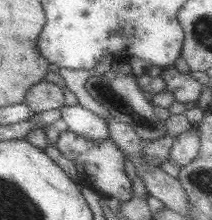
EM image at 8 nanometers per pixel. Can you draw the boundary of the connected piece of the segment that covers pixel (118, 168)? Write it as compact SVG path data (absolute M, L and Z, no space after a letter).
M62 129L56 146L62 155L76 164L81 186L87 186L110 201L118 199L121 202L129 201L132 196L132 181L125 171L126 155L109 138L96 142L85 139L66 129Z

